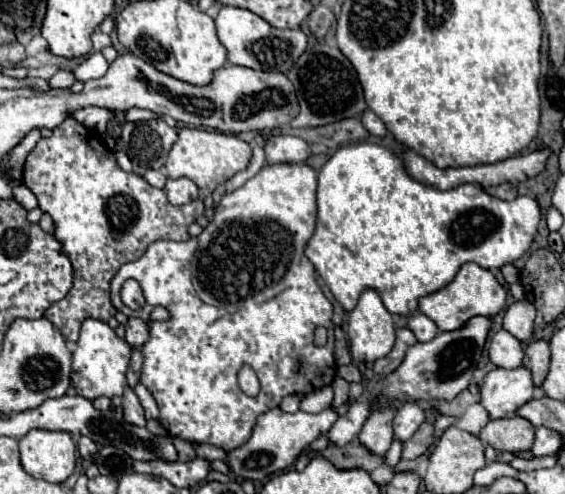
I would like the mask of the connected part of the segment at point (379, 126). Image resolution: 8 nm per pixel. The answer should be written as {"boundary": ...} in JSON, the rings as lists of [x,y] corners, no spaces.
{"boundary":[[[369,108],[363,110],[361,122],[363,122],[365,130],[367,130],[369,134],[373,134],[373,136],[385,136],[385,134],[387,134],[387,128],[385,128],[385,124],[381,122],[381,118],[379,118],[373,110],[369,110]]]}

